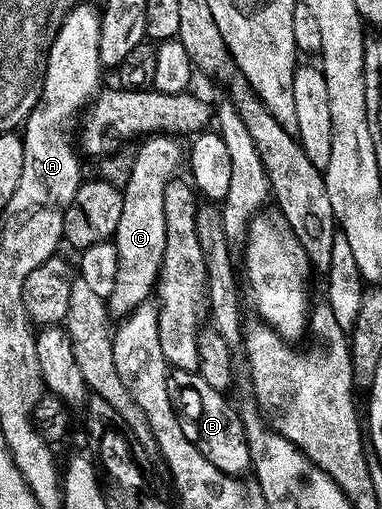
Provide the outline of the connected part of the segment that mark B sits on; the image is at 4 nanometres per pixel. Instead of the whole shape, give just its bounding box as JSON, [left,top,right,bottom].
[167,370,251,476]

